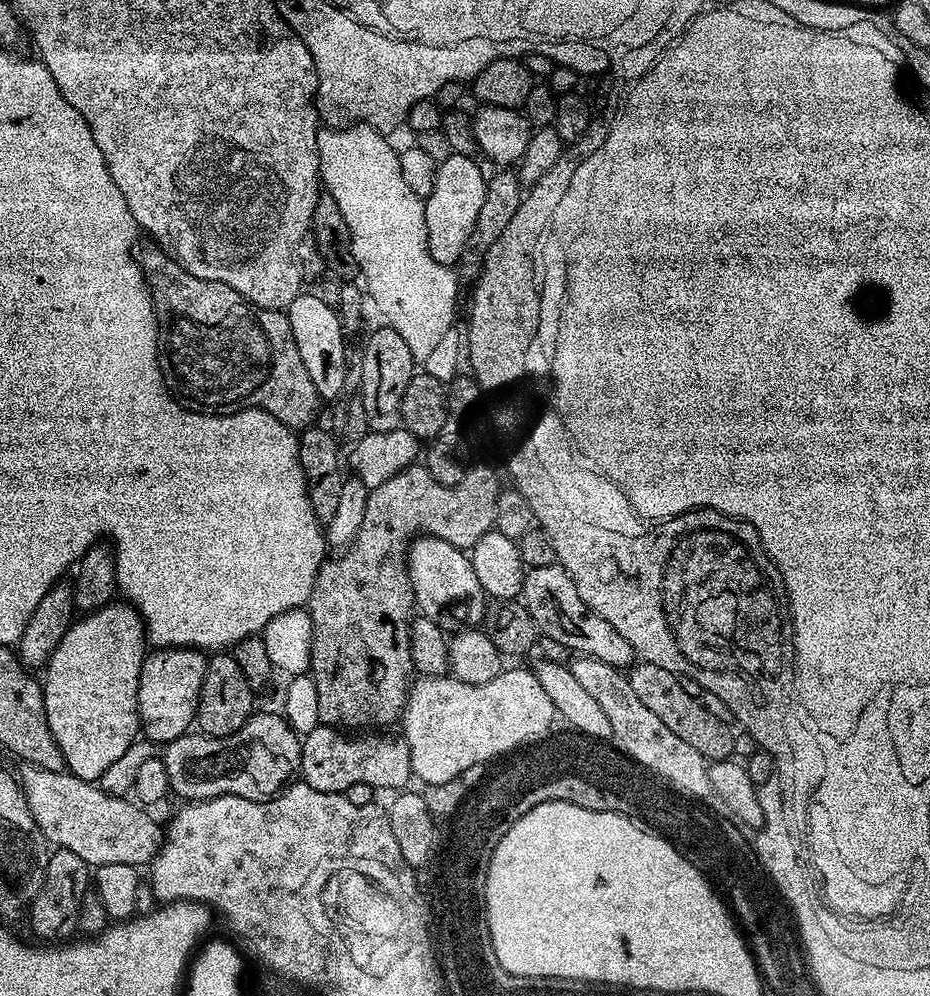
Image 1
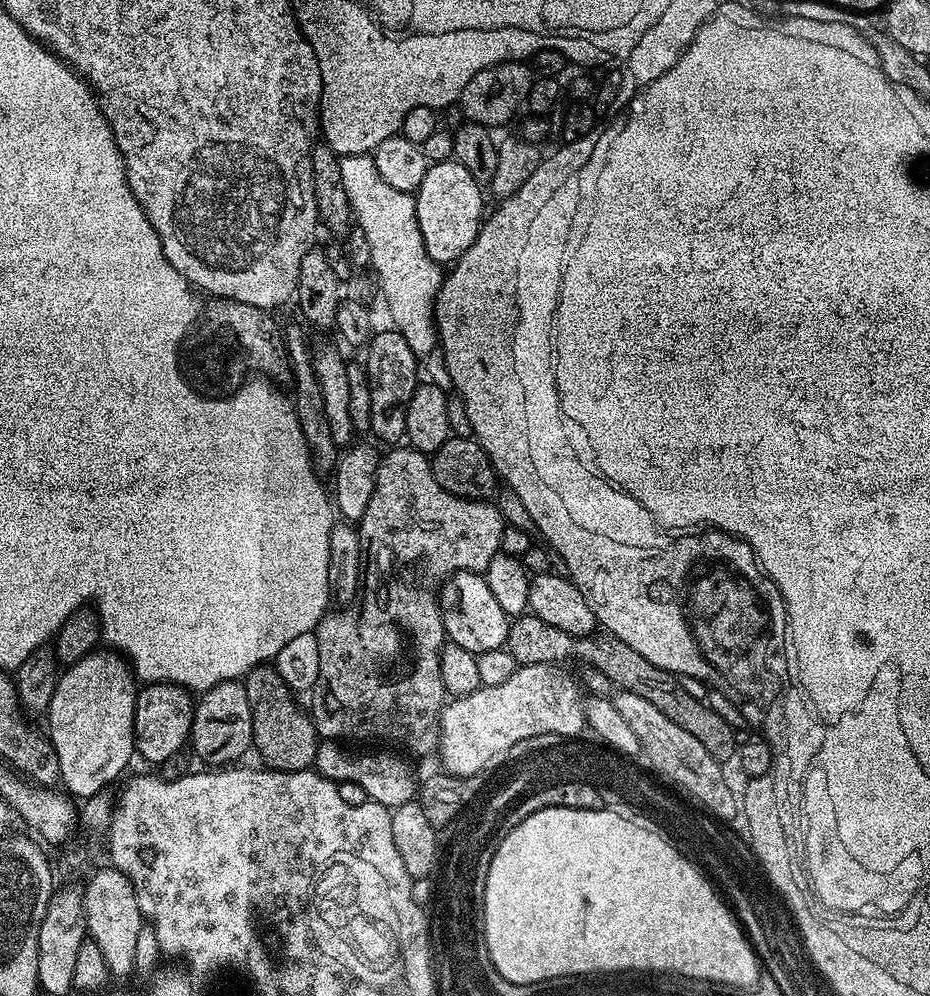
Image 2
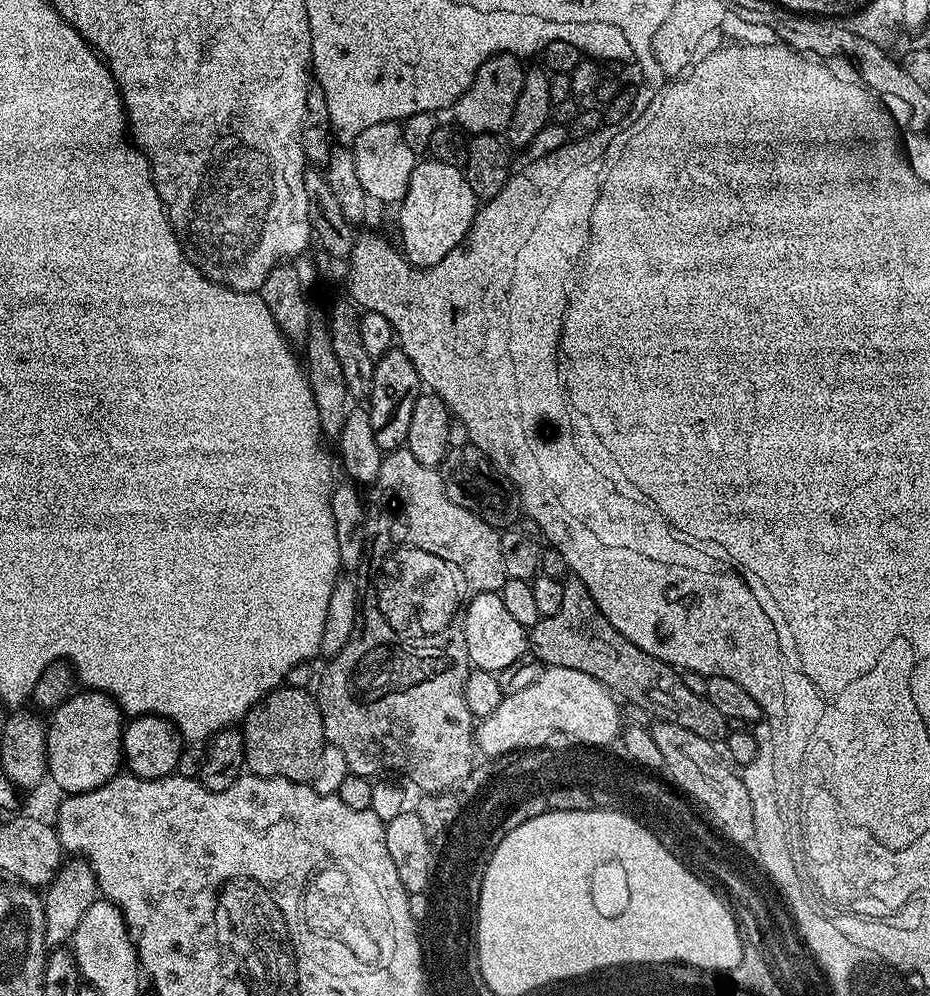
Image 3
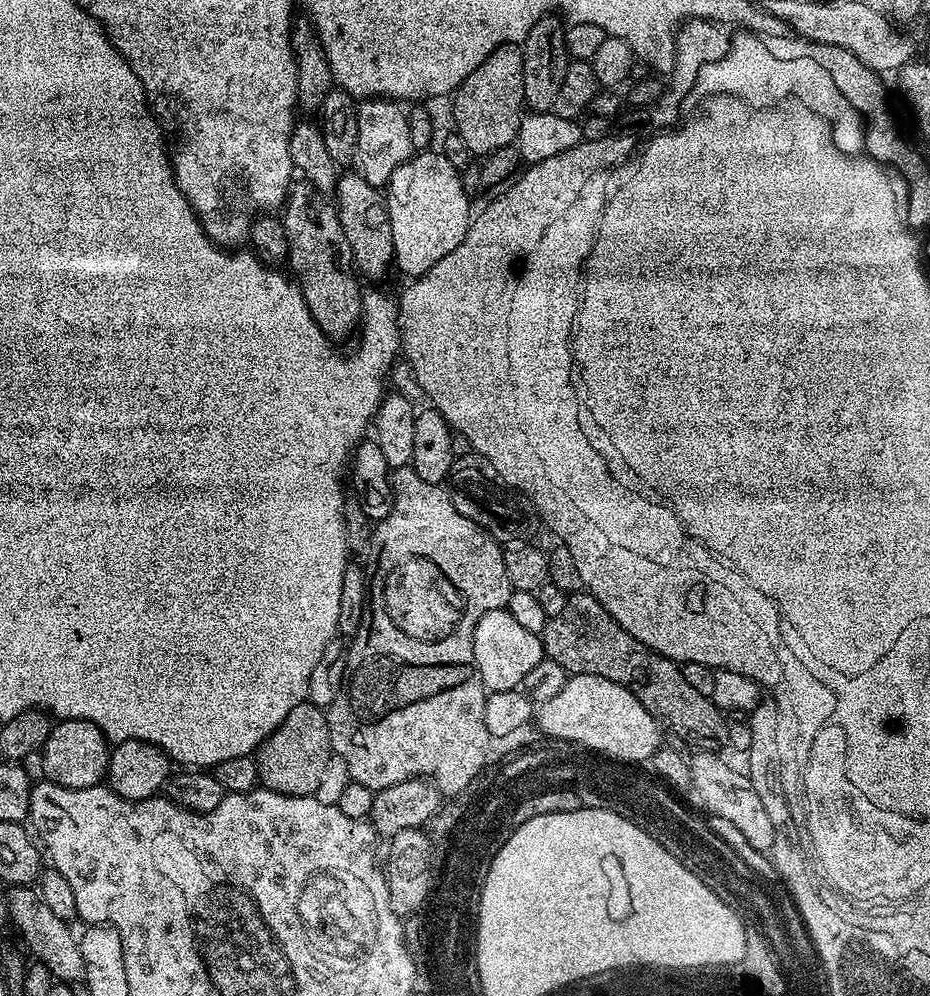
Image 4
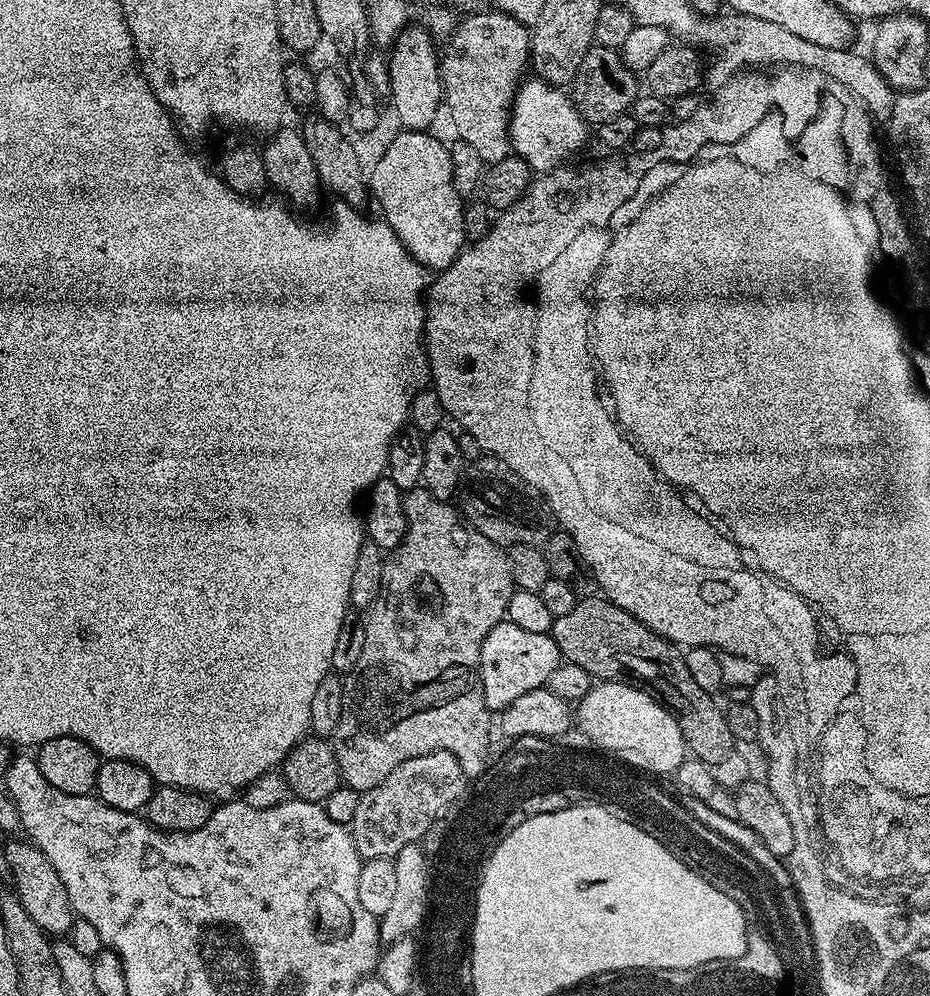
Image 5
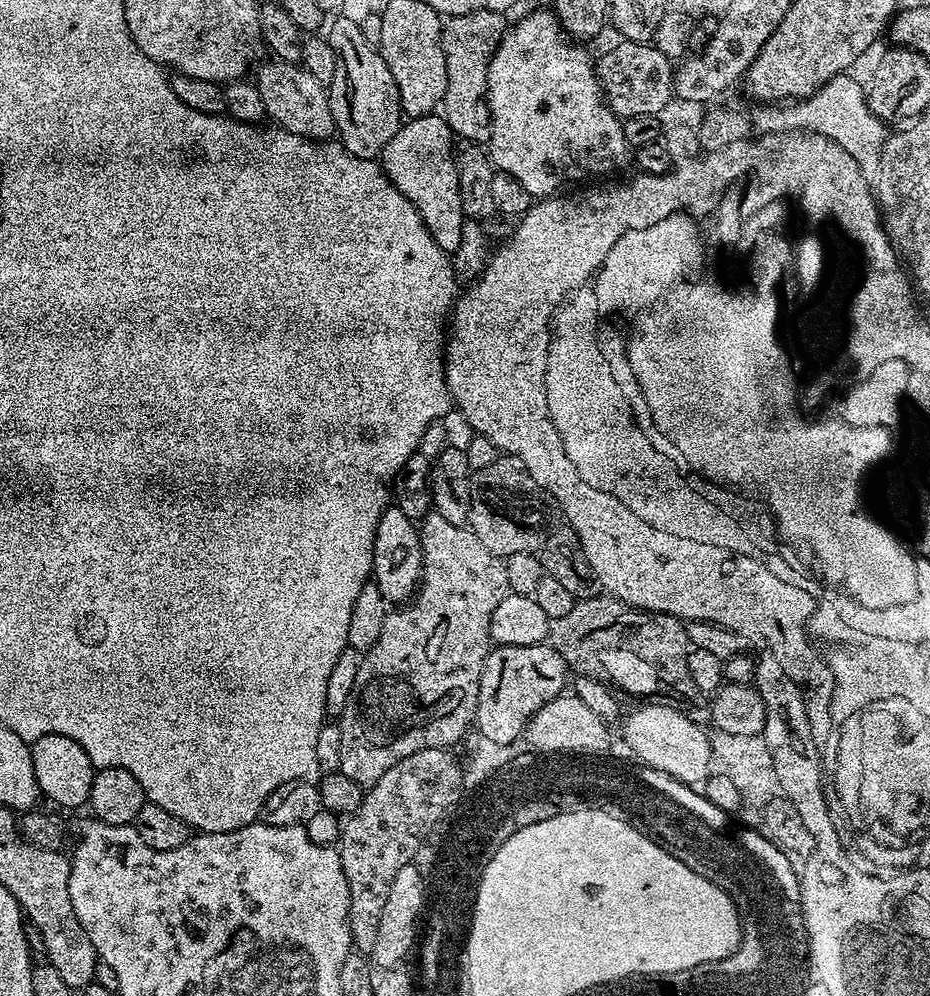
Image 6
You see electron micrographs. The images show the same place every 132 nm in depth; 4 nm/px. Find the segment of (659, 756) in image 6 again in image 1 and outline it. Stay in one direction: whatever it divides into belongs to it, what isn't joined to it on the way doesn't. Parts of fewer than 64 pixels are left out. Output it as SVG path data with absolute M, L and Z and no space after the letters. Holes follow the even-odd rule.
M505 667L490 682L471 684L457 680L455 676L426 676L417 679L408 690L408 701L404 704L402 725L403 739L408 742L412 771L421 785L450 782L458 778L471 767L483 764L483 759L493 753L514 751L520 740L533 737L536 740L547 737L552 719L558 713L554 702L550 702L550 694L542 690L542 682L538 682L535 671L524 668Z

